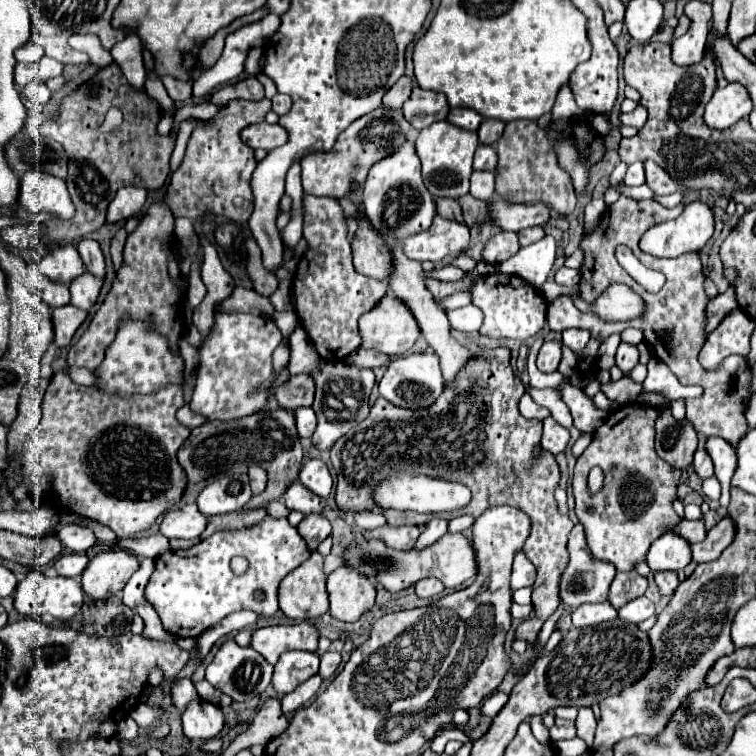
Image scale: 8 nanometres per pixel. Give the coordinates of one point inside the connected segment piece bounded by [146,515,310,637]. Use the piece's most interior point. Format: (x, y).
(191, 589)

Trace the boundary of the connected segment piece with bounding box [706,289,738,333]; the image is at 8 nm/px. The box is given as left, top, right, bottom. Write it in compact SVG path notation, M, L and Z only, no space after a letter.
M728 289L722 295L716 295L714 301L710 301L708 305L708 325L706 325L708 333L712 333L724 321L724 317L730 315L734 309L738 309L738 301L732 289Z

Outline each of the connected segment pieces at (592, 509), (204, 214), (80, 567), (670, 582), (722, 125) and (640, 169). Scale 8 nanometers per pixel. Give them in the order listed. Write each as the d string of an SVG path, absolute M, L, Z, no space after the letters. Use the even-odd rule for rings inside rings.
M644 403L622 405L622 409L610 413L604 425L594 431L592 443L584 449L584 453L578 457L574 467L572 489L576 497L576 517L586 529L588 547L596 559L612 563L618 571L634 571L634 567L646 559L646 553L650 545L656 541L656 537L672 531L682 521L672 509L672 499L676 497L676 485L682 471L674 469L672 465L666 465L666 461L662 461L662 457L658 457L654 449L656 415L658 411L652 405L644 405ZM594 465L600 465L604 471L604 487L592 495L588 489L588 471Z
M230 101L210 125L196 127L190 135L188 149L176 169L174 177L170 179L166 205L172 209L174 217L188 217L188 219L208 219L208 215L228 215L230 221L246 223L254 209L254 197L250 189L250 177L256 169L254 150L244 147L240 141L240 131L246 125L264 121L264 115L270 109L270 101Z
M70 553L70 555L62 555L54 563L54 569L62 577L76 577L86 569L86 563L88 563L88 557L84 553Z
M654 573L656 585L660 589L660 595L672 595L678 587L678 575L676 573Z
M728 83L724 89L716 89L706 105L704 121L710 129L728 129L736 121L748 117L752 111L750 95L744 85Z
M638 161L638 163L632 163L626 171L626 177L622 179L620 187L636 187L636 185L642 185L644 183L644 165Z

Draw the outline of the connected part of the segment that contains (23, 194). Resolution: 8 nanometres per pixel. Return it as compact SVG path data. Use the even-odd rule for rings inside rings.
M28 171L20 179L18 207L28 213L52 213L58 219L74 217L66 183L46 171Z

